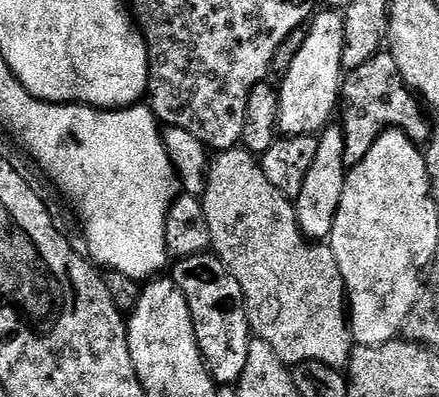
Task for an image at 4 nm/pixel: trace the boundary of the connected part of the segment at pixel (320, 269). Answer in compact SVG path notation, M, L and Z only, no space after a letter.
M236 146L218 153L219 156L210 161L207 170L207 185L201 197L203 209L205 210L205 222L209 222L209 234L211 235L211 248L214 255L219 257L221 263L237 278L237 286L243 291L243 305L247 311L247 321L252 333L258 339L264 340L273 348L273 354L281 358L281 362L288 366L294 366L301 362L323 362L325 366L331 366L338 370L346 369L351 361L351 350L353 341L351 338L351 321L349 319L349 305L347 302L347 287L341 278L341 266L337 266L337 258L333 254L330 243L312 242L303 235L298 226L298 218L295 213L295 206L292 197L281 194L269 178L265 178L262 163L243 146Z

